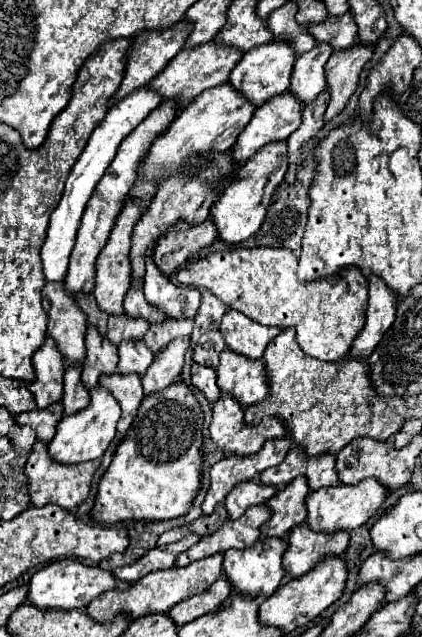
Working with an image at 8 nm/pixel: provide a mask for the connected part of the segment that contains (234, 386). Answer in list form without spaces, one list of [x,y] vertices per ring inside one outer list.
[[[230,349],[220,353],[218,387],[224,393],[230,393],[244,407],[254,405],[268,397],[268,375],[264,373],[264,359],[252,361],[248,357],[240,357]]]

